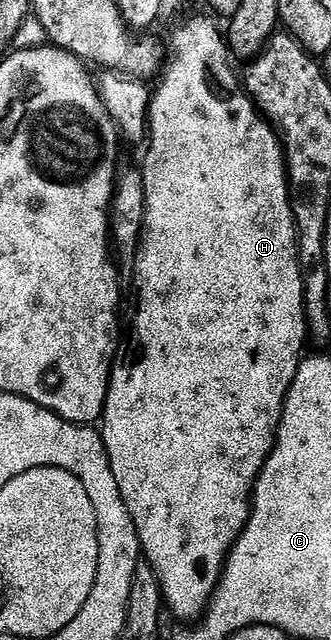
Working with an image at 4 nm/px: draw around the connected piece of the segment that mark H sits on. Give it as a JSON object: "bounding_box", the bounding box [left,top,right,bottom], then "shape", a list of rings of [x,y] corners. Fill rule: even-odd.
{"bounding_box":[102,16,309,622],"shape":[[[196,16],[193,20],[188,20],[185,24],[180,24],[173,30],[172,37],[166,40],[166,63],[163,65],[162,75],[159,77],[159,80],[161,79],[160,85],[154,88],[150,96],[148,105],[148,132],[150,135],[146,140],[148,153],[144,156],[144,164],[142,163],[144,197],[146,198],[146,214],[144,215],[144,231],[142,233],[144,245],[136,252],[136,313],[132,316],[132,325],[129,328],[127,325],[126,328],[126,347],[122,352],[123,359],[112,365],[112,377],[108,383],[108,397],[102,417],[104,449],[108,452],[108,461],[112,467],[114,478],[118,482],[118,490],[124,500],[126,510],[130,510],[130,518],[134,518],[134,526],[138,530],[138,538],[140,539],[141,553],[147,554],[153,565],[161,566],[160,564],[165,564],[166,567],[173,568],[180,575],[166,576],[164,574],[160,576],[160,594],[164,598],[167,611],[172,611],[180,619],[180,622],[199,621],[208,610],[208,604],[216,592],[216,584],[220,581],[220,575],[224,572],[224,561],[228,559],[228,552],[242,534],[242,530],[248,521],[248,514],[252,510],[252,490],[256,486],[256,479],[260,476],[262,466],[268,461],[268,455],[271,454],[272,448],[276,445],[276,431],[280,428],[280,415],[284,412],[284,400],[288,397],[288,391],[294,382],[294,374],[298,374],[298,366],[305,355],[304,340],[309,339],[308,322],[304,319],[304,283],[300,273],[298,233],[296,231],[296,220],[292,217],[292,197],[288,195],[288,166],[284,155],[284,146],[280,142],[280,137],[276,134],[276,129],[260,115],[260,109],[256,107],[255,102],[244,91],[237,69],[236,72],[232,69],[233,61],[230,59],[225,37],[222,35],[221,29],[220,32],[216,29],[215,22],[217,23],[217,21],[212,20],[207,20],[204,16]]]}

